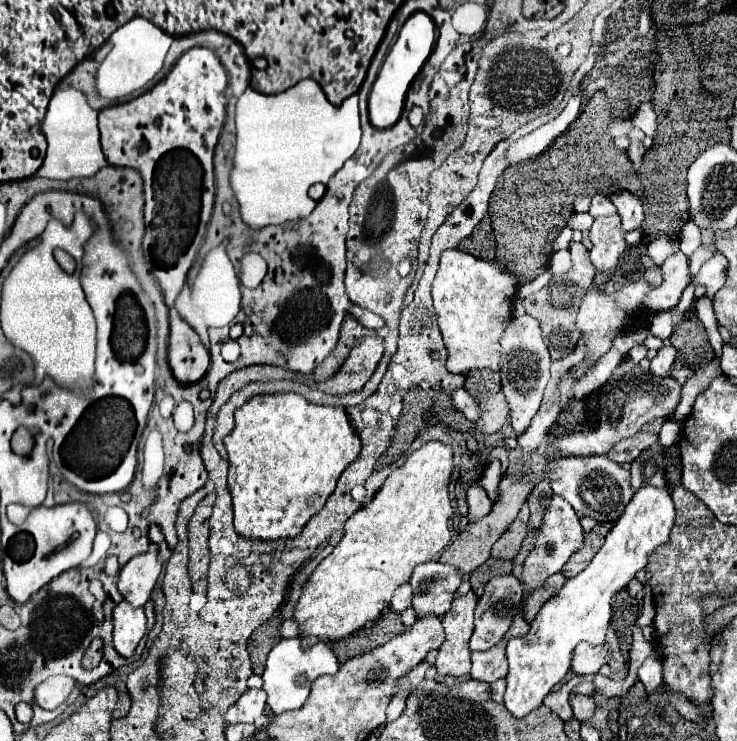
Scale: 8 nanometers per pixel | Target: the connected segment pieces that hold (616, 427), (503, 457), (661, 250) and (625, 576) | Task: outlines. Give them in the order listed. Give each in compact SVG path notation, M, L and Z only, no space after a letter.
M623 359L609 377L609 381L599 389L599 411L603 421L599 427L587 433L569 433L557 437L553 441L555 455L575 455L575 457L591 457L591 455L605 455L615 443L635 435L645 423L657 417L671 417L675 407L681 399L683 383L675 381L673 377L655 377L645 373L639 365L633 365L631 359Z
M493 447L491 451L489 451L489 461L501 461L501 471L507 471L507 455L509 455L509 451L505 449L505 447Z
M667 235L653 239L647 246L649 256L657 265L661 265L669 255L679 251L679 243Z
M641 487L633 499L629 501L629 505L625 507L623 515L619 517L619 521L613 525L613 529L607 533L603 547L599 549L597 557L593 557L593 561L587 565L579 575L568 578L563 585L563 589L549 599L541 611L537 613L537 617L531 623L531 631L525 637L519 639L509 639L507 643L507 661L509 661L509 673L507 673L507 691L505 691L505 707L517 717L525 717L529 715L533 709L537 709L543 701L543 697L567 675L569 671L569 659L573 649L581 643L587 641L591 645L599 645L605 643L605 631L611 619L611 597L621 591L639 569L645 569L647 565L647 555L657 549L659 545L667 543L671 527L675 521L675 505L673 499L669 495L667 489L659 489L659 487Z

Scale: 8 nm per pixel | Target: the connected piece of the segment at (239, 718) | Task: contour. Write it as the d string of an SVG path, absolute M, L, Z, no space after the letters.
M247 689L235 705L231 705L225 713L227 725L231 723L253 723L265 711L265 691L263 689Z

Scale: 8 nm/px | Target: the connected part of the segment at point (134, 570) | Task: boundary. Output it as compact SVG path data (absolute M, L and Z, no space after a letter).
M155 551L135 555L119 571L119 591L123 599L127 599L133 607L143 607L151 597L161 569L163 565Z

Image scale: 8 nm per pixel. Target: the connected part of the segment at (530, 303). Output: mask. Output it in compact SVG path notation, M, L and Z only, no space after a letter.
M571 243L569 251L571 251L571 259L573 259L571 269L565 275L561 275L559 279L551 279L549 285L543 287L541 291L523 299L525 311L531 317L541 321L541 329L543 329L543 335L545 335L545 345L549 347L551 359L563 359L575 349L575 345L579 341L579 335L577 335L577 329L575 329L577 307L579 307L585 291L591 287L593 275L595 275L595 267L589 259L589 251L581 243Z

